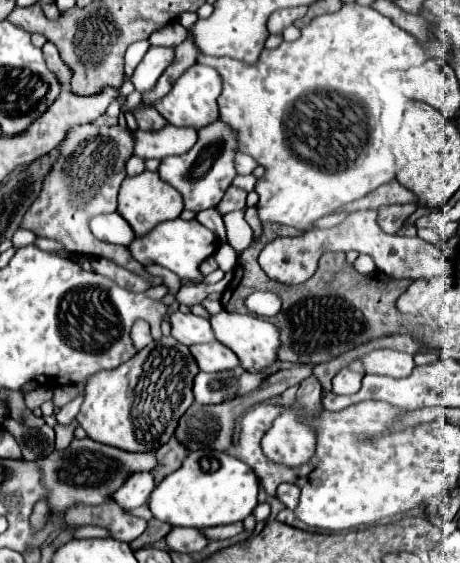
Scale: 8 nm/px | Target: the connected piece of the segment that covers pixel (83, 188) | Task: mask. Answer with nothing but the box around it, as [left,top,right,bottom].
[22,123,162,285]

